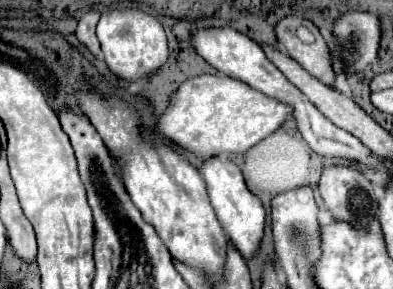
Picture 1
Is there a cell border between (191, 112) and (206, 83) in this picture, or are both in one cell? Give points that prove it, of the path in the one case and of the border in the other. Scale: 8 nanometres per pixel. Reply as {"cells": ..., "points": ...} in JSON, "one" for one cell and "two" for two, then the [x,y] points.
{"cells":"one","points":[[202,99]]}

